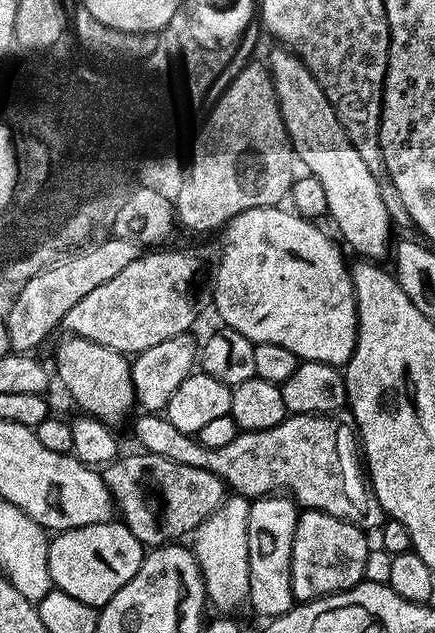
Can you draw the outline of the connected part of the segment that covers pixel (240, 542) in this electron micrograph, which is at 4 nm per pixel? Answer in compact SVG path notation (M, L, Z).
M235 494L225 495L224 501L210 514L210 518L197 526L194 539L190 544L196 554L196 561L204 579L204 591L207 599L216 608L221 608L221 613L232 614L235 608L245 607L248 604L248 591L250 590L250 562L248 561L248 523L250 522L249 501L245 497Z

